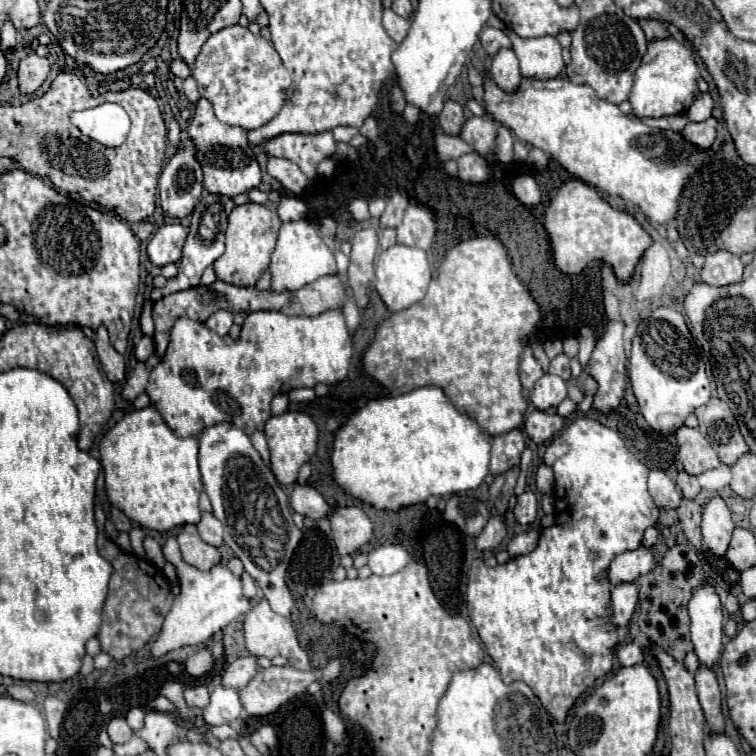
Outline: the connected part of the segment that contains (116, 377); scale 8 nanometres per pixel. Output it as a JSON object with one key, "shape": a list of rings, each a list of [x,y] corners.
{"shape":[[[99,326],[95,330],[95,348],[97,348],[97,356],[101,362],[103,372],[107,374],[107,378],[111,382],[121,382],[125,378],[125,360],[123,356],[111,346],[107,330],[103,326]]]}

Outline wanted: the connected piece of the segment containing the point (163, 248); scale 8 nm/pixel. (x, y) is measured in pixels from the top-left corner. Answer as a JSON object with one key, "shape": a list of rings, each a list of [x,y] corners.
{"shape":[[[163,224],[147,244],[149,260],[155,266],[165,266],[181,258],[181,250],[187,238],[187,228],[181,224]]]}

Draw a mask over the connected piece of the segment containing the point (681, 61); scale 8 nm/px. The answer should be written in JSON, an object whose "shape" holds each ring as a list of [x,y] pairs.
{"shape":[[[675,38],[651,40],[647,44],[647,52],[645,58],[641,60],[641,66],[635,72],[635,80],[629,96],[633,112],[639,118],[661,118],[661,116],[675,116],[687,112],[689,106],[693,104],[693,96],[699,94],[697,88],[699,78],[701,78],[701,68],[693,60],[693,54],[687,46],[683,46]]]}

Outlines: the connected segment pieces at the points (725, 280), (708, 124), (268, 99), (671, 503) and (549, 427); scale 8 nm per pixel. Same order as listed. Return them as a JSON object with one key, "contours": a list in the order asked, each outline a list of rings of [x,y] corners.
{"contours":[[[[715,252],[705,256],[701,280],[709,286],[727,286],[739,282],[743,276],[743,264],[739,256],[729,252]]],[[[709,118],[705,122],[689,122],[681,134],[685,134],[685,138],[689,138],[689,142],[693,142],[693,146],[701,148],[701,150],[707,150],[711,148],[715,136],[717,136],[717,130],[719,130],[719,122],[715,118]]],[[[239,24],[219,30],[203,44],[193,66],[193,76],[201,96],[213,104],[215,116],[243,130],[267,124],[281,110],[291,84],[277,50],[261,34],[251,34],[249,28],[241,28]]],[[[653,470],[649,474],[649,494],[663,510],[675,510],[681,502],[681,492],[663,470]]],[[[533,410],[525,418],[525,432],[535,444],[543,444],[553,438],[563,428],[563,424],[565,420],[561,416],[549,416],[547,412]]]]}

